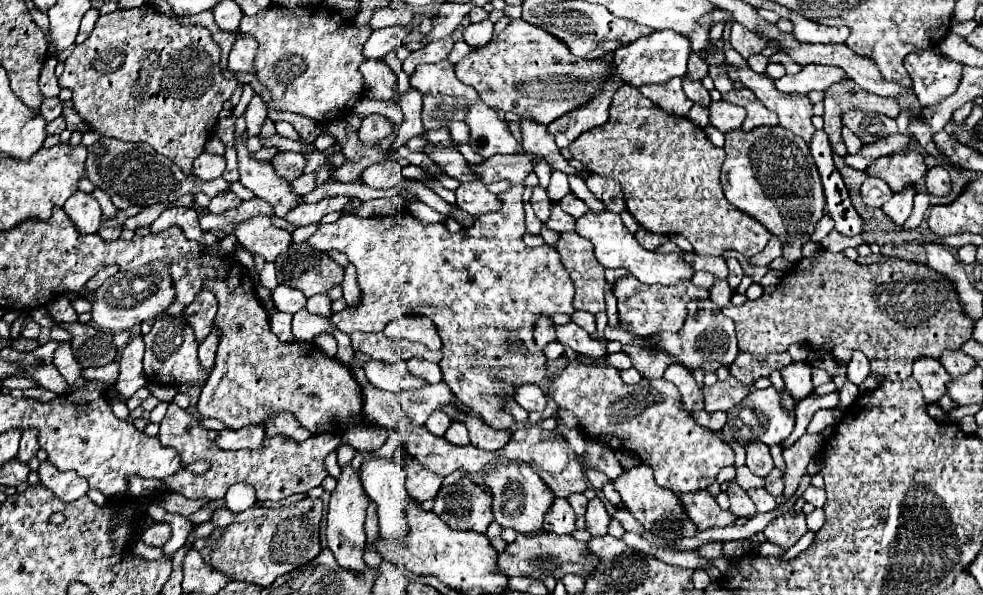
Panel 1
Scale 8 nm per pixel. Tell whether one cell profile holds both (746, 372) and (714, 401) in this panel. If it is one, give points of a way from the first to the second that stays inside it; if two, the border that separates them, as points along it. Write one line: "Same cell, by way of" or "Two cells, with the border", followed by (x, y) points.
Two cells, with the border (730, 375), (736, 377), (736, 379), (739, 380), (741, 384), (743, 384), (743, 386), (746, 386), (748, 389), (751, 390)

